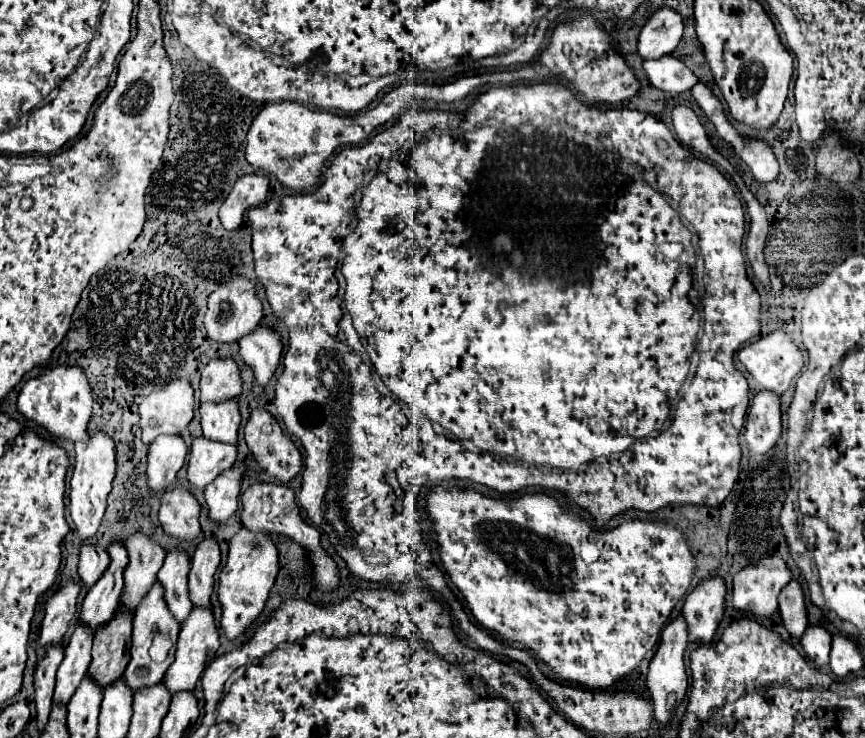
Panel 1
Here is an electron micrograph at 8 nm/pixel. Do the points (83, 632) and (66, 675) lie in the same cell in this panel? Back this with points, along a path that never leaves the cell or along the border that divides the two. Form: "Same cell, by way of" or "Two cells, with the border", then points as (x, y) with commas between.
Same cell, by way of (72, 655)

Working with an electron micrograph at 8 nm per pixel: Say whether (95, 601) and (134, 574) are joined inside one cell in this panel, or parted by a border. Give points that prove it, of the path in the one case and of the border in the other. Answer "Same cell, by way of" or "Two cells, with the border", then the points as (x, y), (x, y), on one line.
Two cells, with the border (121, 605), (120, 598), (124, 587), (123, 571), (125, 571), (125, 569), (127, 568), (128, 563), (128, 553), (125, 545)

